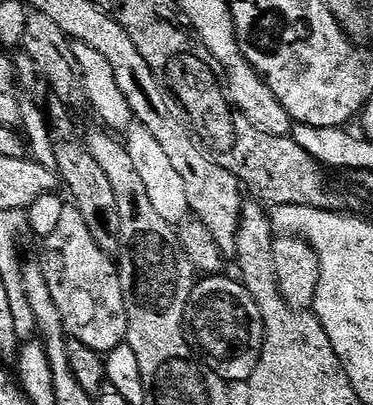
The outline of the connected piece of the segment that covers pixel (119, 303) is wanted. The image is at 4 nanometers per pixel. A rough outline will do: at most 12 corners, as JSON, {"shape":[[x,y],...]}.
{"shape":[[64,206],[37,262],[68,337],[127,339],[112,253]]}

